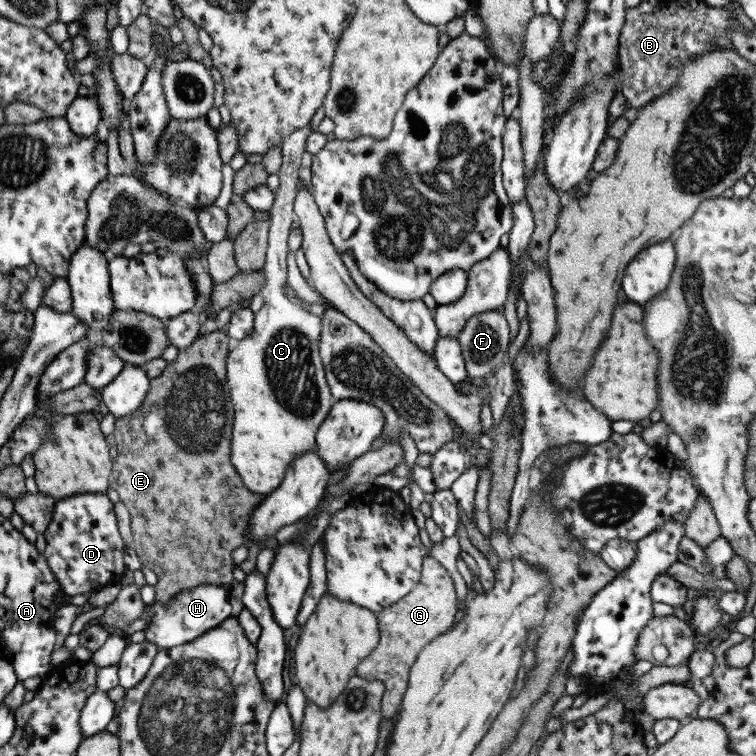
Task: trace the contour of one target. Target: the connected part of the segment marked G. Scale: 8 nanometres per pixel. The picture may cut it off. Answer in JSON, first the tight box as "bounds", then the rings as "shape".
{"bounds":[356,554,457,720],"shape":[[[427,554],[422,563],[420,580],[411,592],[377,613],[379,643],[371,652],[372,656],[366,656],[358,664],[356,674],[364,676],[366,680],[381,680],[385,684],[381,698],[383,718],[394,720],[396,717],[407,691],[411,666],[424,646],[455,623],[457,603],[454,581],[448,575],[448,570],[436,558]]]}

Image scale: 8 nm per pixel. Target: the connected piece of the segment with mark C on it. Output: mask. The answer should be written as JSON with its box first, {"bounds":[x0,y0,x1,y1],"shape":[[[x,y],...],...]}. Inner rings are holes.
{"bounds":[226,124,334,496],"shape":[[[308,124],[308,126],[288,135],[281,144],[283,163],[278,171],[279,187],[275,193],[273,205],[269,210],[271,213],[269,239],[265,266],[261,268],[265,276],[265,283],[260,292],[264,297],[264,304],[255,313],[252,332],[240,340],[238,349],[229,351],[226,359],[229,398],[234,404],[234,416],[236,416],[236,420],[233,422],[230,461],[246,488],[264,496],[271,494],[280,486],[288,468],[297,456],[314,448],[318,427],[328,416],[334,403],[319,355],[319,338],[322,330],[321,317],[302,309],[299,305],[294,305],[284,294],[284,288],[287,284],[287,251],[289,250],[287,240],[292,229],[292,222],[296,220],[293,206],[297,195],[299,168],[303,154],[306,152],[307,138],[313,132],[311,125]]]}

